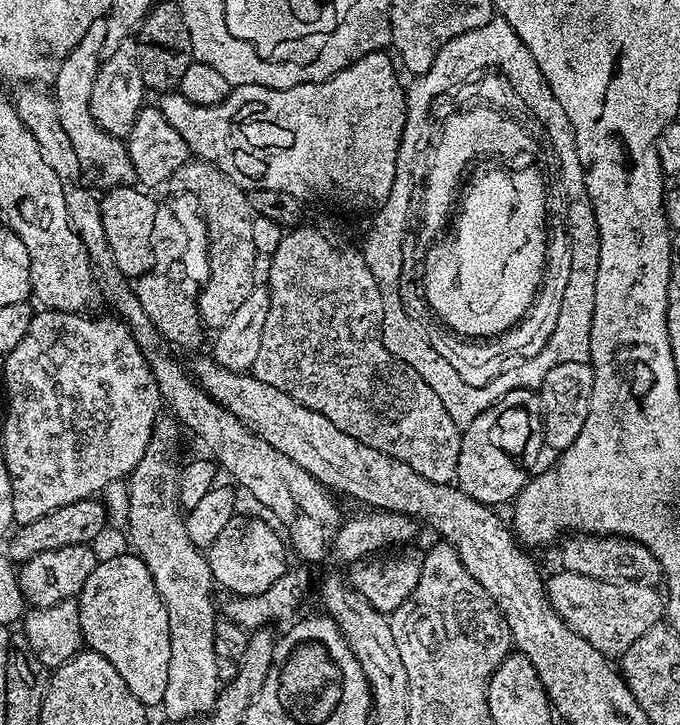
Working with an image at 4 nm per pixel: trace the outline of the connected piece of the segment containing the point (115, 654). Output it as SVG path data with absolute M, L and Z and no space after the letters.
M135 554L127 555L112 556L109 560L101 559L90 574L90 578L86 578L84 588L78 597L80 625L84 644L91 651L100 652L108 660L115 661L126 673L126 679L132 685L133 692L144 701L145 705L150 706L154 700L163 701L168 686L172 654L171 619L168 616L168 607L160 596L158 586L146 562Z

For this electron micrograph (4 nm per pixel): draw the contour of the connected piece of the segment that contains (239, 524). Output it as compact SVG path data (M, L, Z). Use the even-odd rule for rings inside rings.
M237 514L232 517L230 522L226 522L222 534L218 534L218 538L208 547L206 555L208 557L208 565L212 570L213 581L219 587L221 584L222 587L230 590L229 592L239 596L257 596L266 590L270 590L270 586L279 584L285 579L284 571L288 568L290 548L286 543L285 537L281 533L279 536L266 521L259 520L256 516Z

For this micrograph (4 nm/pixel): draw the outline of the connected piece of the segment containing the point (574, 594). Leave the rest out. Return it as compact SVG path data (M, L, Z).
M557 570L546 580L550 603L566 623L607 658L622 658L642 634L661 623L664 600L648 582L621 580L612 583L582 574Z

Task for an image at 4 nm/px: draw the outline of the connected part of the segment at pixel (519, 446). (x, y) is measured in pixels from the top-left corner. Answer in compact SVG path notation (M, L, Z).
M521 387L510 390L463 429L455 483L470 498L489 506L515 501L528 484L530 472L508 452L540 452L545 448L539 391Z

